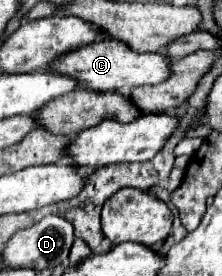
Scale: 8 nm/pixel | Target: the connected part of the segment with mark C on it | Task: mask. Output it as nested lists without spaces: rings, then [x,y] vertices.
[[[100,38],[92,44],[84,44],[84,48],[76,48],[76,52],[68,52],[68,56],[60,56],[50,72],[64,72],[64,76],[72,76],[76,80],[76,86],[92,88],[96,92],[124,92],[124,96],[144,84],[160,84],[170,76],[170,60],[162,54],[138,54],[132,52],[126,44],[112,40],[112,38]]]

